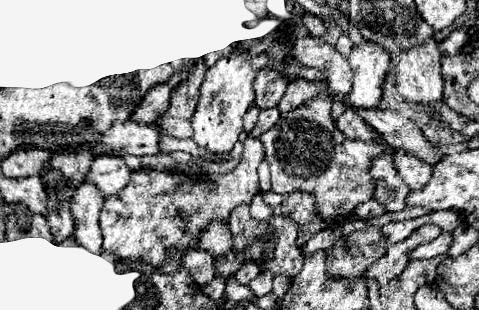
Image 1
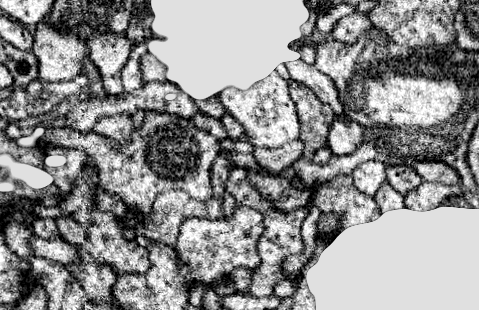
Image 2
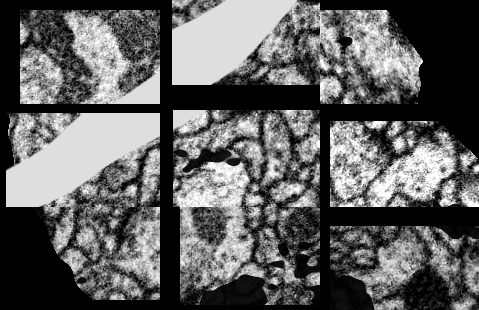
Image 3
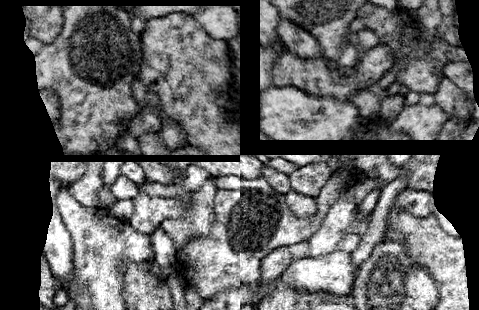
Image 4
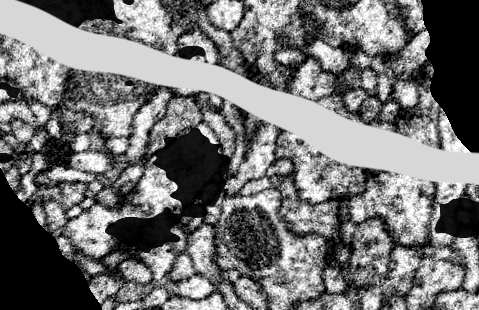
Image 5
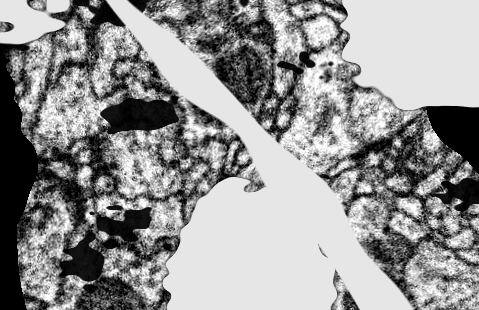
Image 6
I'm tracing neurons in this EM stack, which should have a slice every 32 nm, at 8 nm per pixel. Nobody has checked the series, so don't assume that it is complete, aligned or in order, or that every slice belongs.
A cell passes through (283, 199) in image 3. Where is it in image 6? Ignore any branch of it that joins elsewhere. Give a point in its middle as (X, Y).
(215, 155)

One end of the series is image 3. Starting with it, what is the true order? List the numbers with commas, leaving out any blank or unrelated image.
3, 6, 2, 5, 1, 4

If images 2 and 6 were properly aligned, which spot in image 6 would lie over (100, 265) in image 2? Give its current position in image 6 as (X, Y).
(87, 43)

